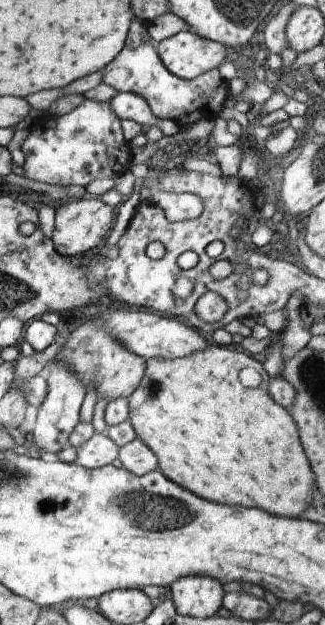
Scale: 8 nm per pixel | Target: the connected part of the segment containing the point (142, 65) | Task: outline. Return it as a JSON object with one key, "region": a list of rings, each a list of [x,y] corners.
{"region":[[[134,17],[123,50],[102,71],[103,83],[118,93],[135,92],[143,97],[157,118],[173,123],[174,131],[186,131],[202,119],[220,119],[219,111],[224,107],[230,92],[229,83],[221,79],[219,68],[211,69],[193,80],[173,76],[163,66],[155,44],[149,39],[148,25]]]}

